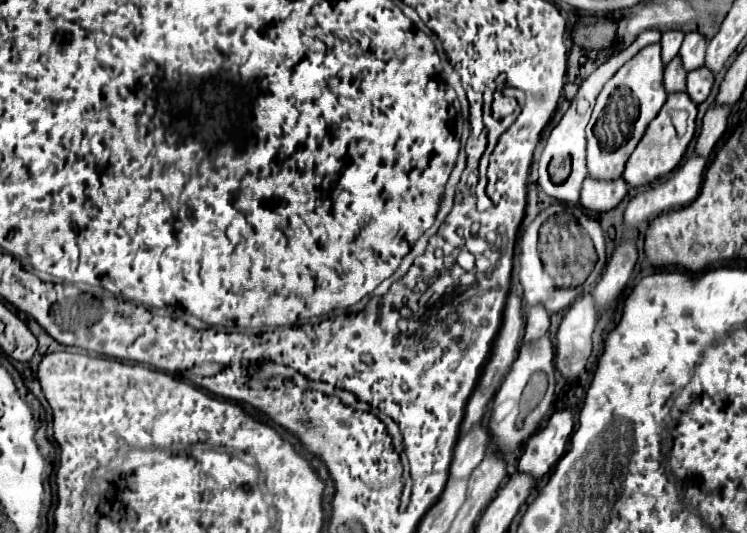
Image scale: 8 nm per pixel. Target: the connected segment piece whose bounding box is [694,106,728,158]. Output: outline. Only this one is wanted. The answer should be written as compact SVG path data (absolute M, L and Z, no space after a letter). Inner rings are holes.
M712 106L706 112L702 132L700 132L700 136L696 140L696 148L694 148L694 152L698 156L702 156L702 158L710 156L716 142L720 140L720 136L726 130L726 118L728 118L728 110L724 110L724 106Z

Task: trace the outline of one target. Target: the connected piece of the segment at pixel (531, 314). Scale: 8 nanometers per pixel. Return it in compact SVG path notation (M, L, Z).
M536 306L536 310L528 310L526 314L526 330L524 330L524 342L536 342L538 338L542 338L550 328L550 318L546 314L546 310L540 310L540 306Z

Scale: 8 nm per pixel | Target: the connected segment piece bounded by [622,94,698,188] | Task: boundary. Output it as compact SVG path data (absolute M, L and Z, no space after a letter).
M672 94L672 98L666 100L660 114L650 122L648 134L644 134L644 138L640 140L640 146L636 146L636 150L632 152L632 158L628 158L628 166L622 174L622 178L628 182L628 186L632 186L632 188L646 186L646 184L670 174L680 164L680 160L694 136L694 130L696 130L696 114L698 114L696 104L686 94Z

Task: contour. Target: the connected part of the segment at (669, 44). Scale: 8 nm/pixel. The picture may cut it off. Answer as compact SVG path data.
M670 30L670 32L664 32L664 34L662 34L660 46L662 46L662 64L664 64L664 66L678 54L682 38L684 38L684 34L678 32L678 30Z

